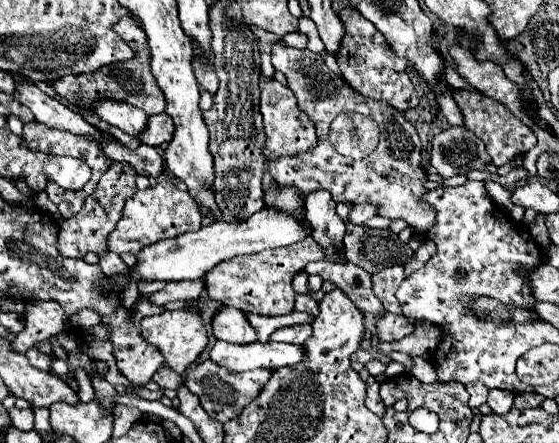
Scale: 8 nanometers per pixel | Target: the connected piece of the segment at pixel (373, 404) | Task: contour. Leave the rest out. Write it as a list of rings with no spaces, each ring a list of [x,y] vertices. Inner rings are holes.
[[[372,382],[372,384],[368,384],[366,386],[366,400],[364,400],[364,406],[370,410],[370,412],[374,412],[376,416],[384,416],[384,404],[382,404],[382,398],[380,398],[380,394],[378,394],[378,390],[380,390],[380,384],[378,382]]]

